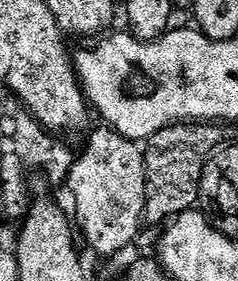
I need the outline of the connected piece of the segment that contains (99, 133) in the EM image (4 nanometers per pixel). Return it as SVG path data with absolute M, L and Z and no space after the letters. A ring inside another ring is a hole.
M94 127L88 133L85 149L73 161L67 188L73 191L73 204L77 207L75 220L85 231L86 242L99 255L113 256L123 251L136 238L137 231L143 228L145 154L138 141L121 136L111 127L100 127Z

